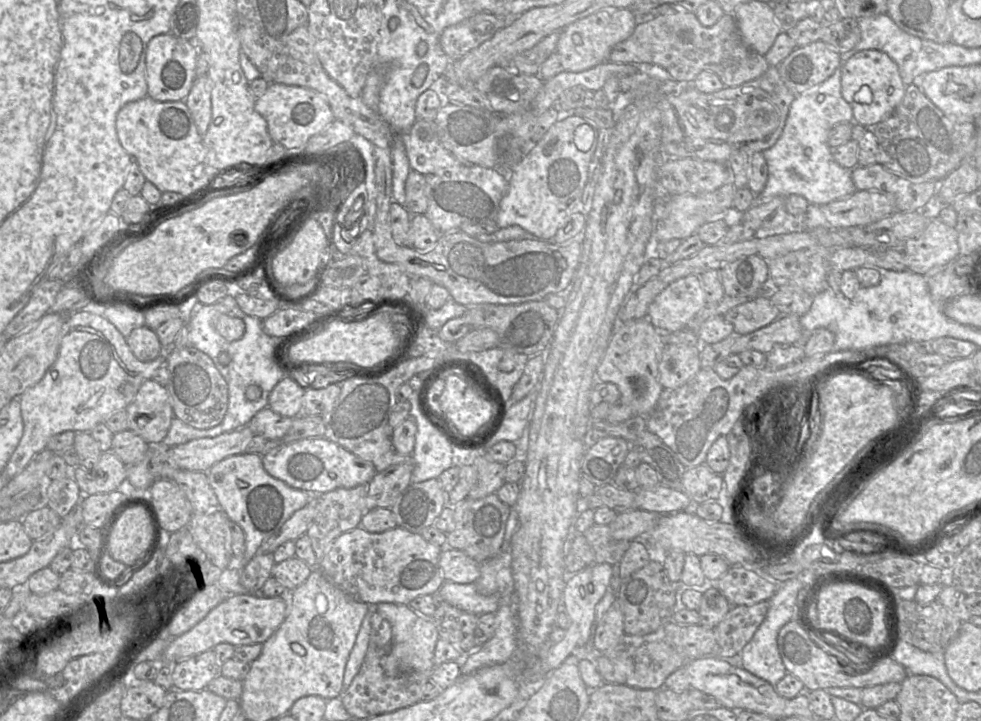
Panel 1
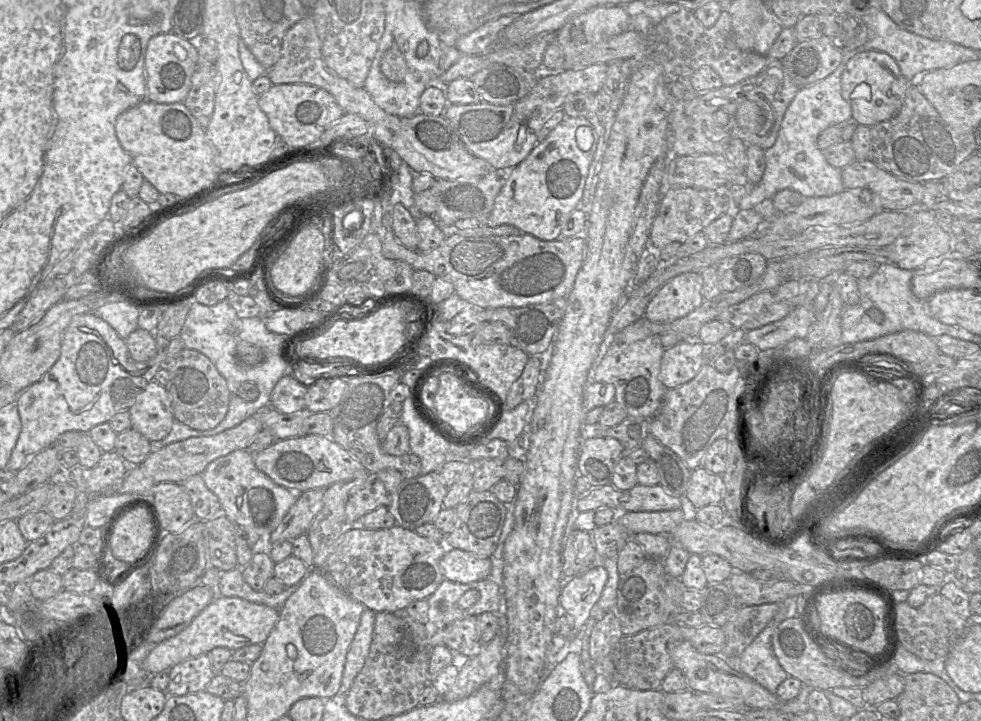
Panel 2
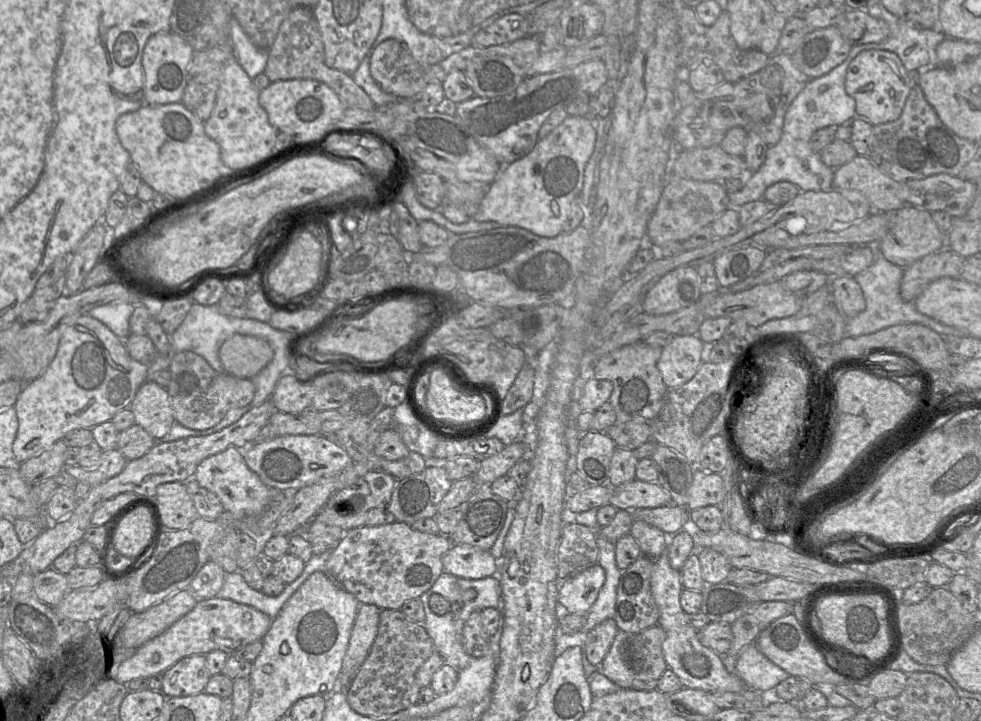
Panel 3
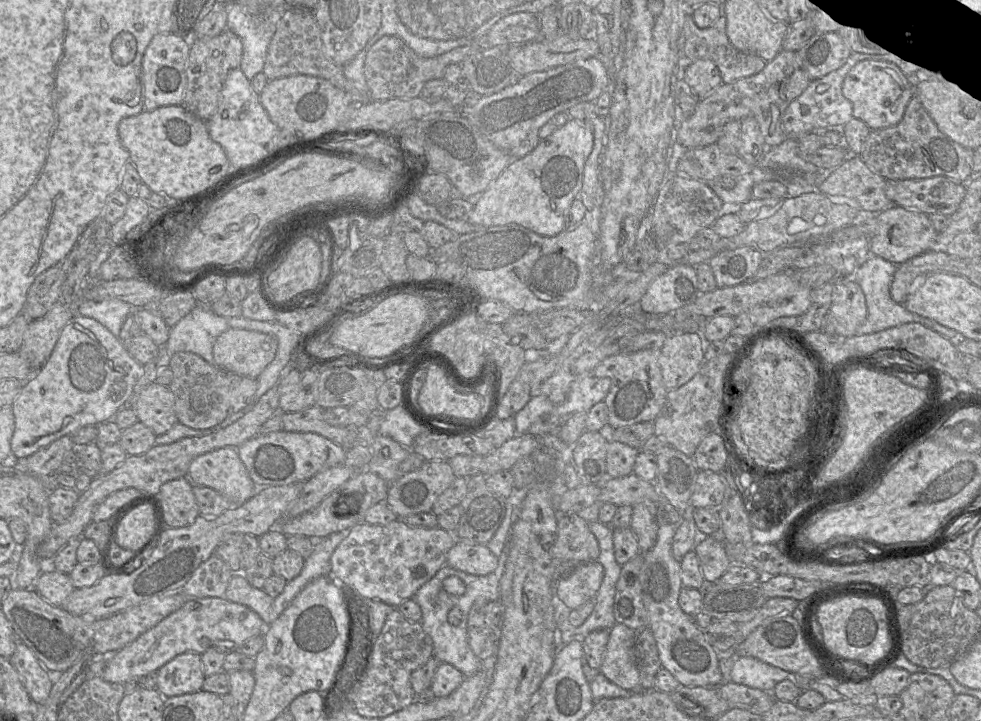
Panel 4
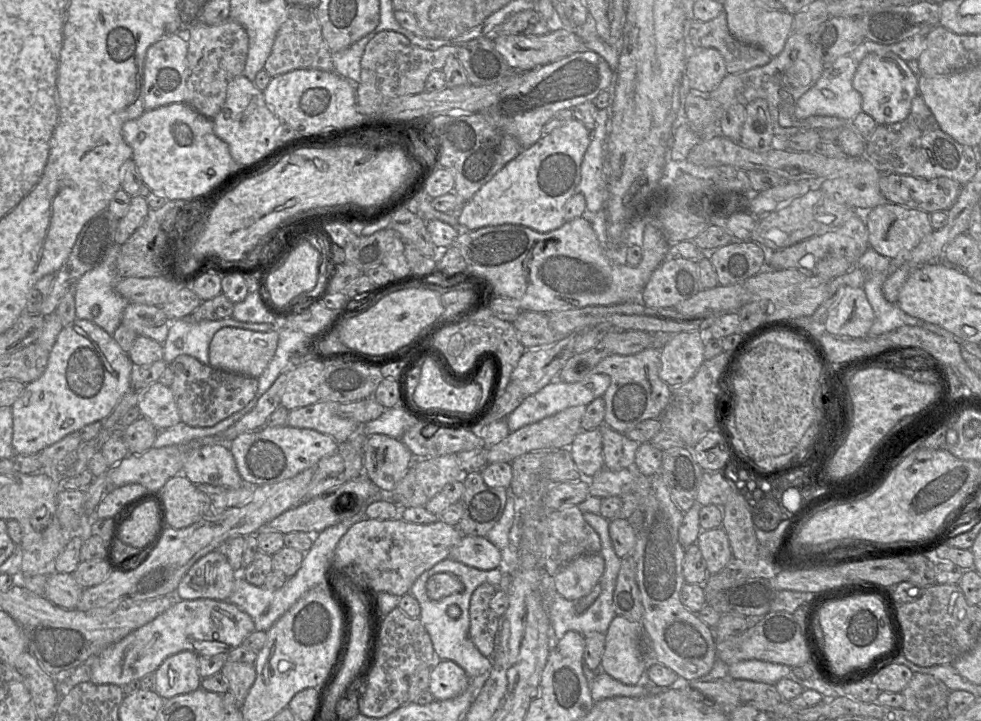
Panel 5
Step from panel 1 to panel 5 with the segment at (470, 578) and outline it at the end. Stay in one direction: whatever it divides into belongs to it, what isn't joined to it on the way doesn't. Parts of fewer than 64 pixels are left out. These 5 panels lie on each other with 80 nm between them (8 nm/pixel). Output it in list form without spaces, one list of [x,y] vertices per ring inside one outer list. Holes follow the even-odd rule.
[[[463,536],[448,558],[479,570],[492,570],[500,567],[501,551],[486,537]]]

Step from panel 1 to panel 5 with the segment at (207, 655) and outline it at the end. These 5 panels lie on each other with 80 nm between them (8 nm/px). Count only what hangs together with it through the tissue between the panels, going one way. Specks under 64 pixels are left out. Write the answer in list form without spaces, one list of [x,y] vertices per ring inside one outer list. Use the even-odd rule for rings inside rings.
[[[181,651],[167,657],[155,671],[154,690],[169,699],[179,694],[193,692],[201,687],[198,655]]]

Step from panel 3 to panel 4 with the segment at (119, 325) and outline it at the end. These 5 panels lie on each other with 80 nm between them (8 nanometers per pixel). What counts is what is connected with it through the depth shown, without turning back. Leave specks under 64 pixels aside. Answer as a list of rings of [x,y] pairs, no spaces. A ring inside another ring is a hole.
[[[79,300],[77,315],[92,318],[106,327],[114,336],[119,337],[121,327],[127,316],[133,313],[128,303],[121,300]]]

